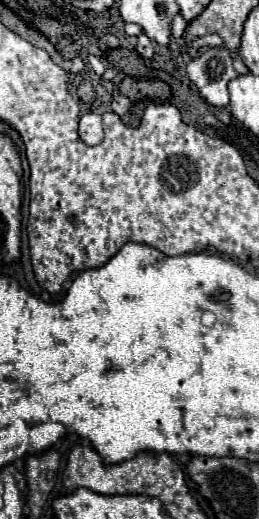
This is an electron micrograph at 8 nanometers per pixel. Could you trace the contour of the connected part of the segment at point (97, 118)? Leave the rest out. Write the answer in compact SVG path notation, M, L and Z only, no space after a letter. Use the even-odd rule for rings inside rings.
M88 112L80 118L80 138L82 142L86 142L88 146L96 146L102 142L104 138L104 132L102 132L102 116L100 114L94 114L94 112Z

